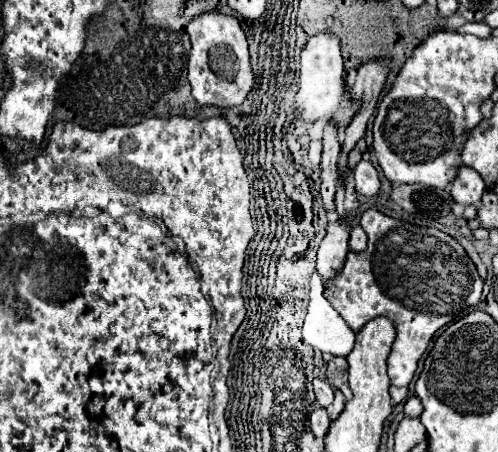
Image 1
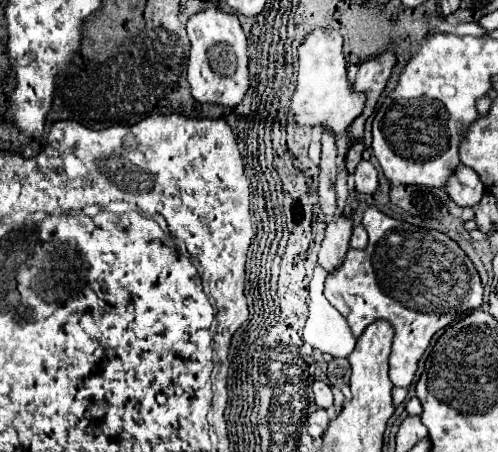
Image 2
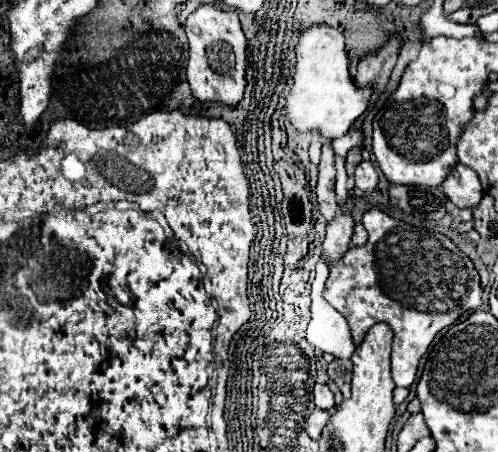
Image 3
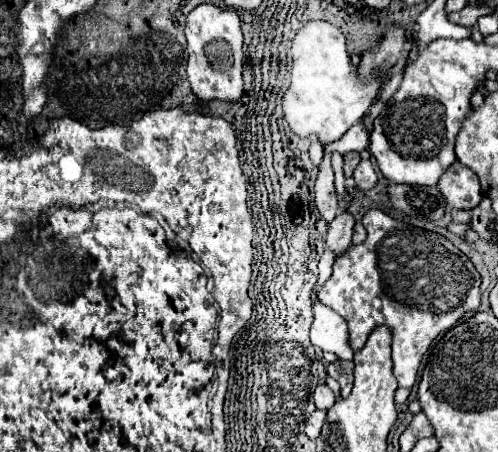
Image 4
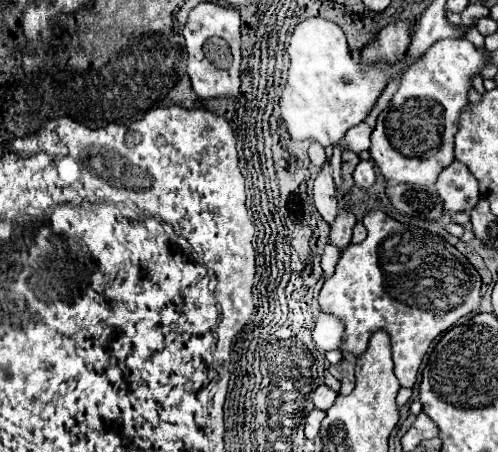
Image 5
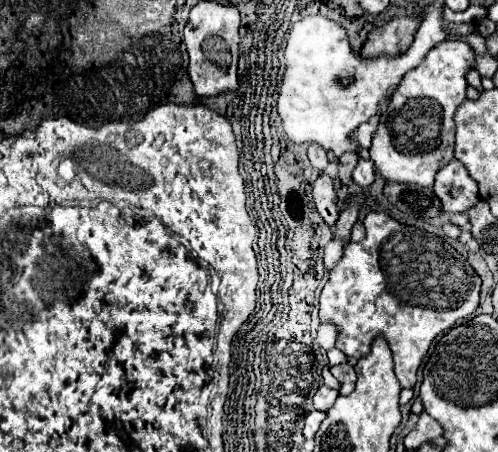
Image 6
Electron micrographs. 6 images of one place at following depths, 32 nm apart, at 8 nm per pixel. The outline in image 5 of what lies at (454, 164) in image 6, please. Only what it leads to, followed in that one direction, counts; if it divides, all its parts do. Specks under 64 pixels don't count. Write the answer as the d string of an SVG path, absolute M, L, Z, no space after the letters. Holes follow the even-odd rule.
M454 160L438 176L436 190L444 200L444 208L450 212L470 212L482 198L478 190L478 180L458 160Z

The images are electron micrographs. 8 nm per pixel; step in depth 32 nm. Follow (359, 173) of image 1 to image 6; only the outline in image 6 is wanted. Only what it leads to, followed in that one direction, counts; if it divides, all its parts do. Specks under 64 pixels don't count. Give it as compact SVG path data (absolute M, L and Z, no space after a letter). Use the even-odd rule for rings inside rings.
M362 160L358 162L358 166L354 168L354 174L352 174L354 182L362 188L368 188L372 182L374 182L374 164L372 160Z

